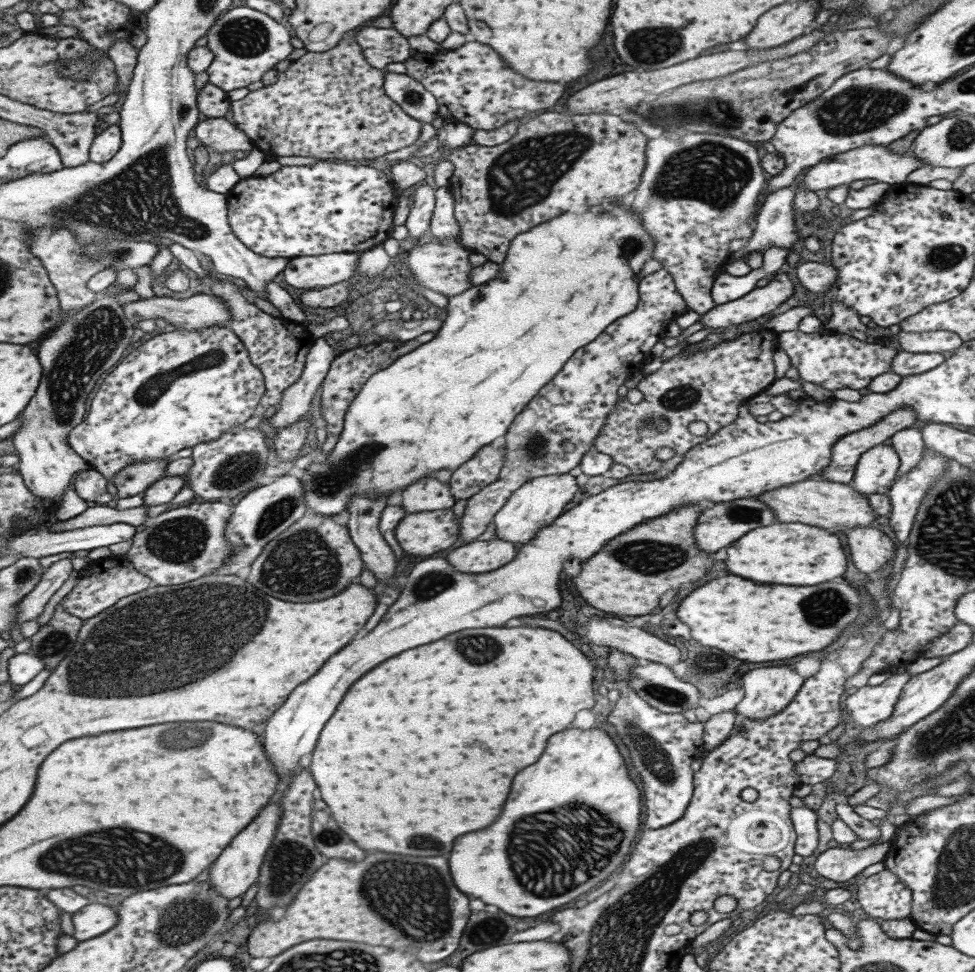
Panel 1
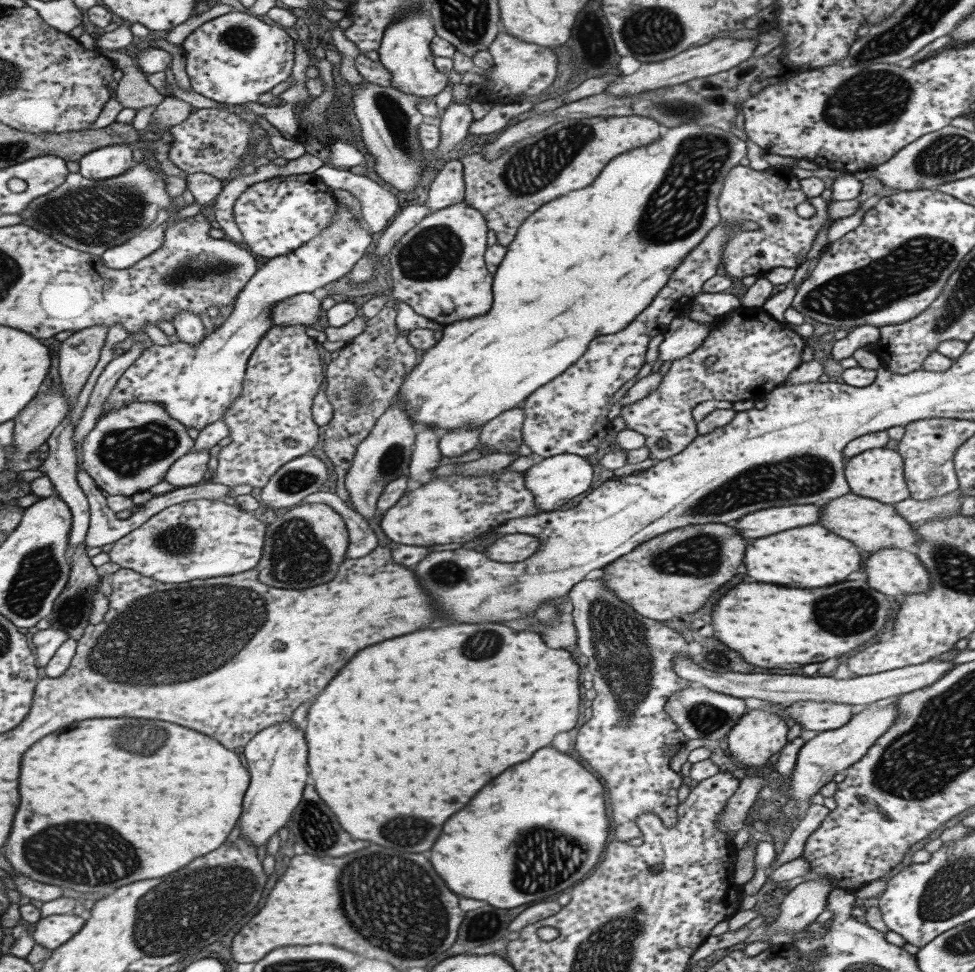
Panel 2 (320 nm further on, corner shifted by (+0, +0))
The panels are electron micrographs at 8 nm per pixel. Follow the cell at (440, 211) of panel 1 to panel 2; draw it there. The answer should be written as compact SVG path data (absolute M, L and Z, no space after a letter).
M451 159L437 172L424 203L430 213L464 200L462 170L460 159Z

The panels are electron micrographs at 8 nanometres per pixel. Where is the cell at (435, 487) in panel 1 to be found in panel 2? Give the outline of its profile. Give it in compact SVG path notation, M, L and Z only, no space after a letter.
M419 427L410 454L410 463L407 479L415 480L417 485L425 484L435 477L431 474L433 468L439 466L439 459L442 457L438 449L438 440L441 430L435 427Z

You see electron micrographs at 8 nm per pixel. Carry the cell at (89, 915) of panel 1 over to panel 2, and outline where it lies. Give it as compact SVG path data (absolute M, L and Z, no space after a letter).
M52 914L39 919L33 935L36 943L50 952L67 943L83 926L84 918L79 915Z

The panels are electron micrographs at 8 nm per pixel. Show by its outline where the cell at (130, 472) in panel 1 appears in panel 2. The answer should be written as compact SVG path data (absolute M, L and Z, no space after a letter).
M154 402L127 403L124 407L107 411L96 419L95 426L82 440L81 469L107 494L131 497L135 492L143 492L164 480L168 466L187 454L193 445L194 440L187 435L186 428L178 420L171 418L161 405Z

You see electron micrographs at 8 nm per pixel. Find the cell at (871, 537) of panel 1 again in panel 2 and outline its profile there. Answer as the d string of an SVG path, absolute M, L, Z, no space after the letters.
M881 549L865 562L866 583L884 596L903 596L929 591L929 573L911 550Z

